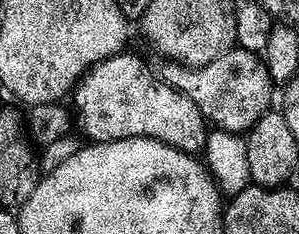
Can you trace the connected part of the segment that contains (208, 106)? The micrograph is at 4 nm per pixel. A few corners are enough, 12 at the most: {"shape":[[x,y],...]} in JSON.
{"shape":[[234,47],[160,63],[210,126],[244,134],[270,108],[264,60]]}

